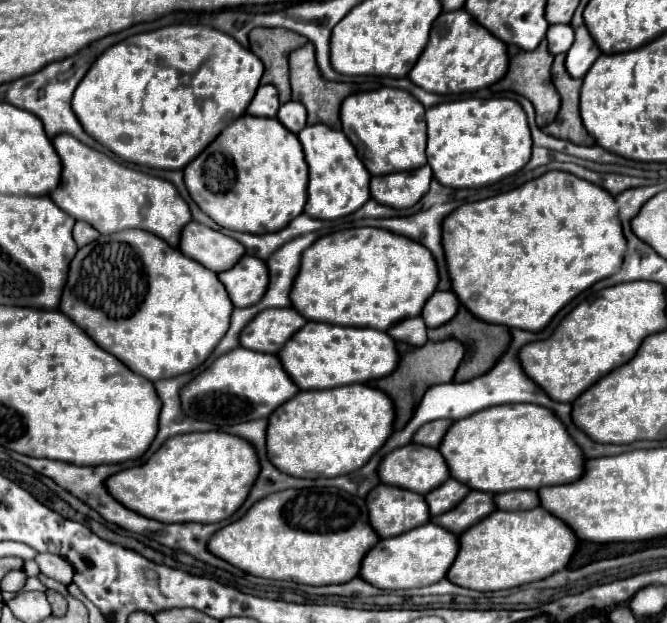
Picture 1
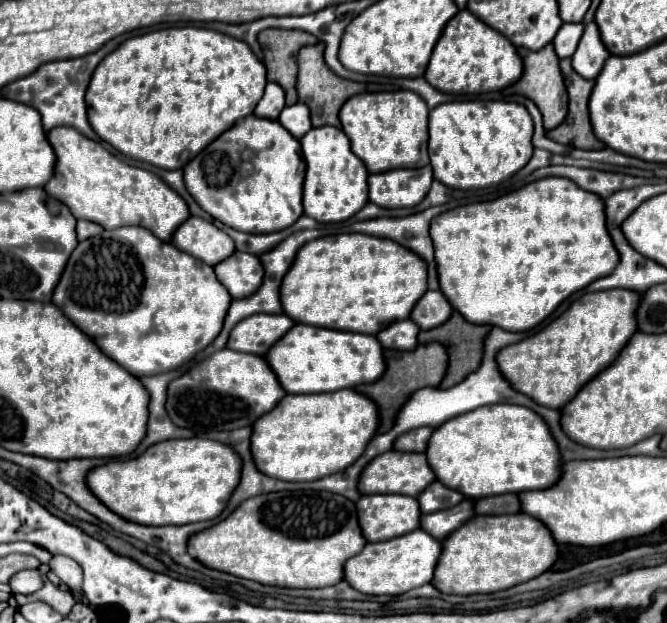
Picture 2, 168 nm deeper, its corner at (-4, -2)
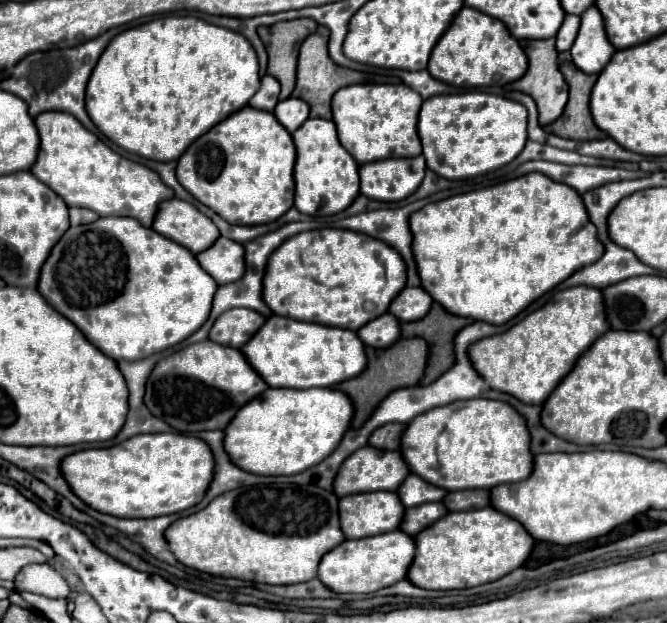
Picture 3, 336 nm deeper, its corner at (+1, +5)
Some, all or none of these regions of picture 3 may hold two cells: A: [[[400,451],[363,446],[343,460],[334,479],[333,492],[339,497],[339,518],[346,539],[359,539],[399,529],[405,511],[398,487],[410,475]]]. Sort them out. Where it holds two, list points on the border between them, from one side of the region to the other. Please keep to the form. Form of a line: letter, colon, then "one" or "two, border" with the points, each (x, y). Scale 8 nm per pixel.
A: two, border (396, 491), (363, 491), (339, 497)

